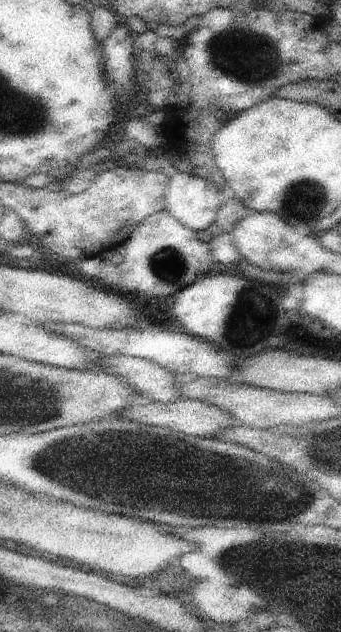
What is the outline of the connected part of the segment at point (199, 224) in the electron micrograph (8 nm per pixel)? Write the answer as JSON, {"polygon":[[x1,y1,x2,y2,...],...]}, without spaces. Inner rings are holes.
{"polygon":[[178,172,170,176,164,190,164,210,186,228,202,232,216,222,222,192,210,180]]}

